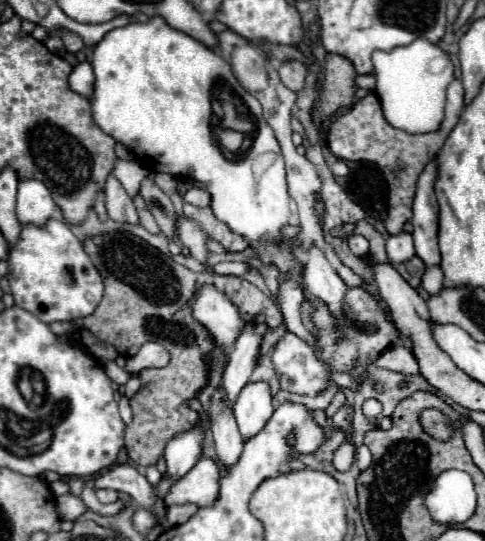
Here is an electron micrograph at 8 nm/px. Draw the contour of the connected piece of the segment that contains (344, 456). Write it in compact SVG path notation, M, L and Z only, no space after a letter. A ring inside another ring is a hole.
M346 426L342 428L344 432L344 442L340 444L340 448L334 452L334 468L336 470L342 470L342 472L348 472L354 464L354 428L352 426Z

